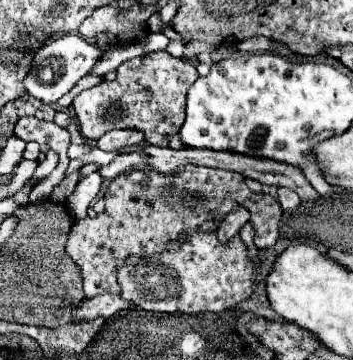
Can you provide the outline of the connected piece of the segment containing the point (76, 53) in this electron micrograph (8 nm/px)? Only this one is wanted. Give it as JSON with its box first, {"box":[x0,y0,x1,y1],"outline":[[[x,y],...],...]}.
{"box":[25,35,101,105],"outline":[[[67,35],[61,39],[49,41],[37,51],[31,71],[27,73],[27,79],[25,79],[27,93],[31,93],[35,99],[39,99],[43,103],[53,105],[53,103],[57,103],[57,99],[67,95],[81,77],[85,77],[91,71],[93,63],[99,57],[101,57],[101,49],[89,45],[87,41],[83,41],[81,37],[75,37],[75,35]]]}

